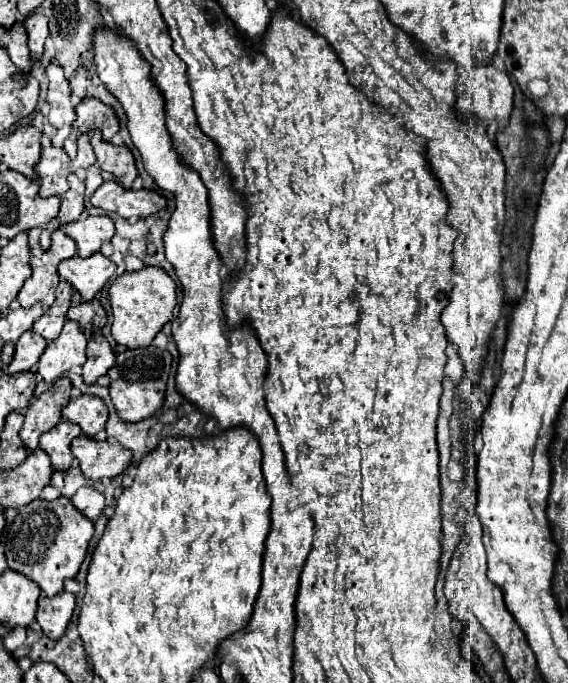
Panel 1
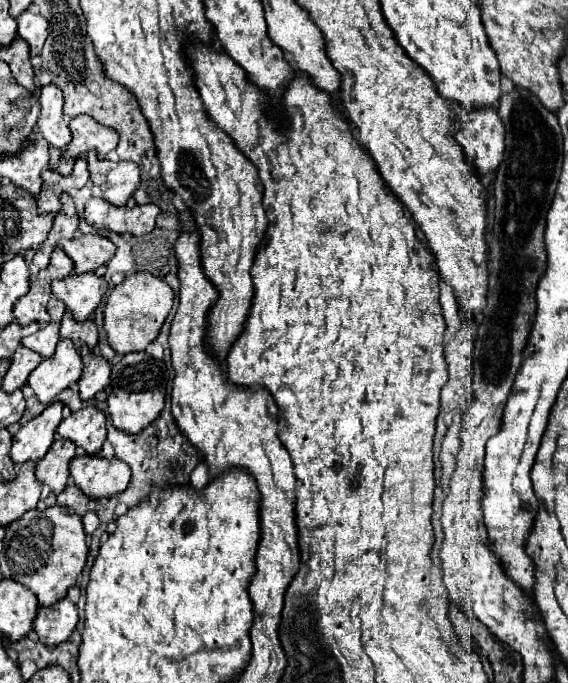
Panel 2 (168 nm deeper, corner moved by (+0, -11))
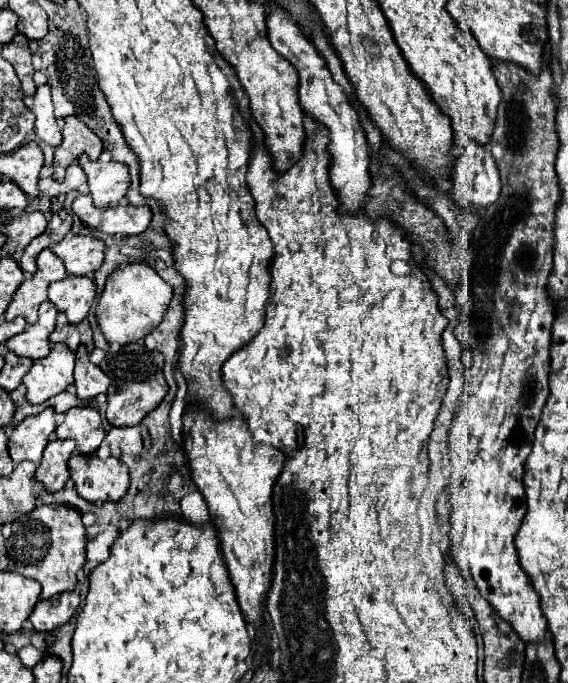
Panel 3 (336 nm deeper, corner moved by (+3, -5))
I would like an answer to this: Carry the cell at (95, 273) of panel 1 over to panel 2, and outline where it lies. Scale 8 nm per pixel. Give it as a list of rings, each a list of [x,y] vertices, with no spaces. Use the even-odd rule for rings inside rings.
[[[94,272],[70,274],[64,280],[52,282],[52,294],[66,304],[76,322],[84,322],[100,304],[108,290],[108,282]]]

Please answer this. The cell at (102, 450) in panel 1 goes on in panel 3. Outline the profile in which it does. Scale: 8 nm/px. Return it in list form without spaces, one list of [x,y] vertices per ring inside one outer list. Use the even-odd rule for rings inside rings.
[[[73,454],[69,472],[77,494],[87,502],[119,500],[129,488],[129,470],[117,458],[101,460],[95,454]]]

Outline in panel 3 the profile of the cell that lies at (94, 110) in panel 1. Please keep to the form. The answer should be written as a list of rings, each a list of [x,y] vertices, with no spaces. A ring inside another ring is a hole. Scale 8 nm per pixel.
[[[77,116],[65,118],[61,146],[65,150],[69,150],[73,156],[81,156],[85,152],[85,154],[89,154],[91,160],[99,160],[99,156],[103,152],[101,138],[97,138],[97,134],[93,134],[93,130],[89,130]]]

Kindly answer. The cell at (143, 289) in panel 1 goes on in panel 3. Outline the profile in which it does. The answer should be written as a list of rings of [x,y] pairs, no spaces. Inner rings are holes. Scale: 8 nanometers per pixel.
[[[131,262],[127,266],[119,266],[109,276],[95,310],[95,316],[105,340],[109,344],[111,342],[125,344],[125,342],[137,342],[145,338],[161,324],[167,304],[171,302],[171,296],[173,296],[173,288],[149,264]]]

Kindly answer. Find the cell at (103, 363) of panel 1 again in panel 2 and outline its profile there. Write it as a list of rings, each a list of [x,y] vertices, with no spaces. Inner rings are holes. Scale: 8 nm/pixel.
[[[88,354],[82,358],[84,368],[82,376],[78,380],[80,386],[80,398],[92,400],[98,392],[102,392],[110,384],[110,364],[100,354]]]

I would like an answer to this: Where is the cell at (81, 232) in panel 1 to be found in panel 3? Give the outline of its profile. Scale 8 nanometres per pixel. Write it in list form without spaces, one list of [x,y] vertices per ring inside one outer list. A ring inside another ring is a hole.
[[[67,236],[57,246],[53,246],[55,256],[59,256],[69,274],[85,276],[87,272],[95,272],[105,258],[105,242],[93,236]]]

